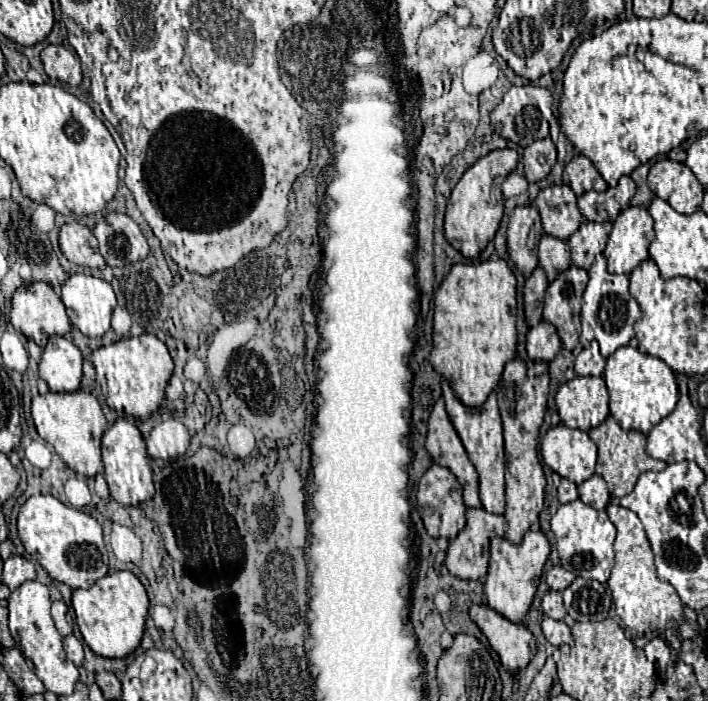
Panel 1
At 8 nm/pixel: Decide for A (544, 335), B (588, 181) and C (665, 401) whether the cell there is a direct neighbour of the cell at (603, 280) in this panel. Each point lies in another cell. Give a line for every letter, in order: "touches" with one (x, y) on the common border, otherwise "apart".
A: apart
B: apart
C: touches (617, 349)

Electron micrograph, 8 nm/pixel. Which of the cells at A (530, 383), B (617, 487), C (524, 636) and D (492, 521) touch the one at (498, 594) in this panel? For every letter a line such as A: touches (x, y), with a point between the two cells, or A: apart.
A: touches (521, 540)
B: apart
C: touches (501, 614)
D: touches (489, 555)

